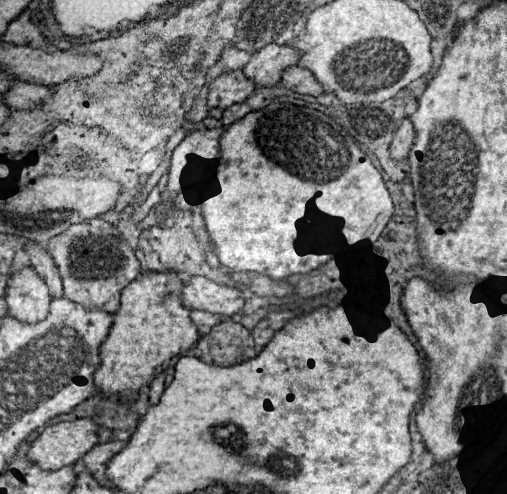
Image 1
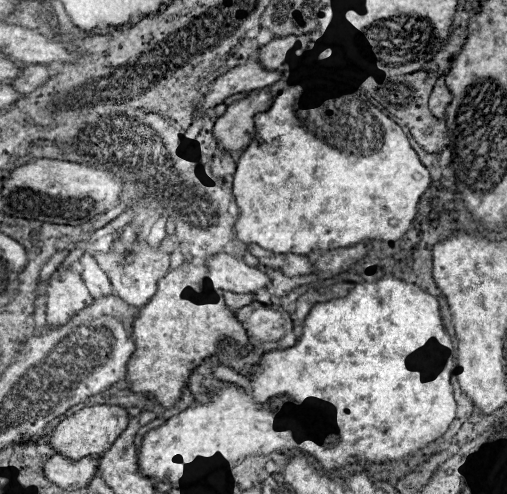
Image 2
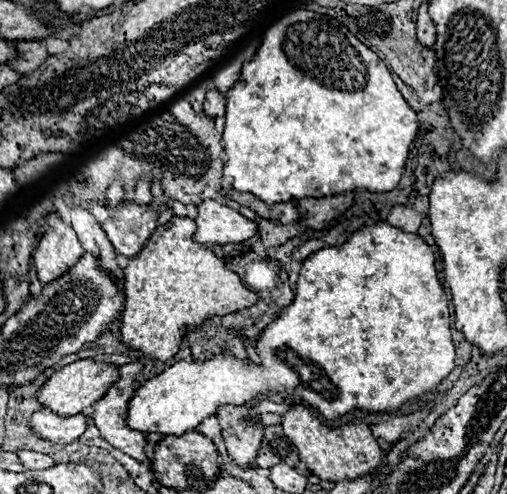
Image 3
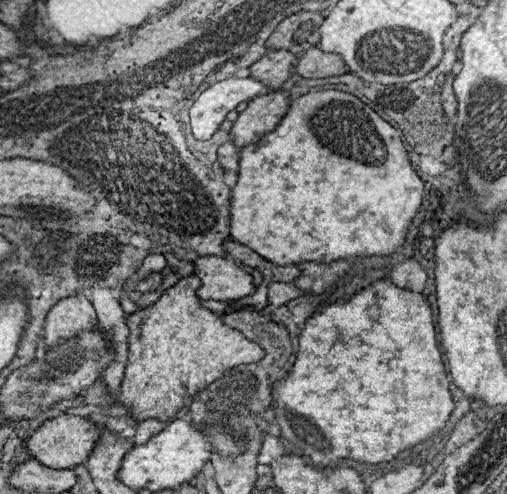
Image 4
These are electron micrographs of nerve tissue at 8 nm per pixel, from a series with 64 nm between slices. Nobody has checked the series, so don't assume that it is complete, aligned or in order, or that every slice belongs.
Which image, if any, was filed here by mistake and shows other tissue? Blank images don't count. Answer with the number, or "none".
none

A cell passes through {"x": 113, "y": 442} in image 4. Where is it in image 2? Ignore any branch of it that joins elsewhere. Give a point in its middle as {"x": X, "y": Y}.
{"x": 119, "y": 465}

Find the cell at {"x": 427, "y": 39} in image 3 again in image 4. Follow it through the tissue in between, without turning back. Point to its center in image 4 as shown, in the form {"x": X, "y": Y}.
{"x": 449, "y": 103}

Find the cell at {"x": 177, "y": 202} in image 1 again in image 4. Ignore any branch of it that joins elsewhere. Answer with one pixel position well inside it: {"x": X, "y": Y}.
{"x": 228, "y": 156}

